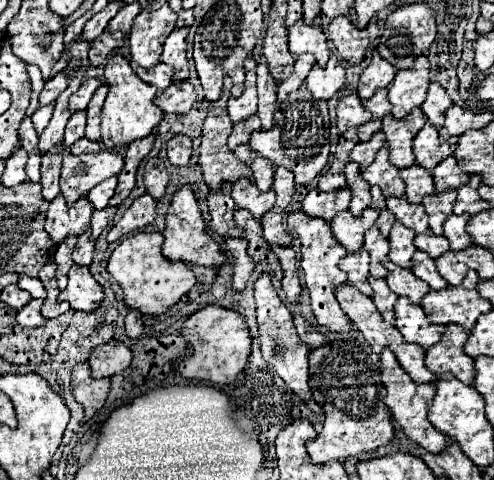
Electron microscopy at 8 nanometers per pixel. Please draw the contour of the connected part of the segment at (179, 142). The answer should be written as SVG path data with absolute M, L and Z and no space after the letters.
M176 134L166 142L166 152L168 152L170 164L174 164L174 166L188 164L190 154L192 154L192 140L188 136Z

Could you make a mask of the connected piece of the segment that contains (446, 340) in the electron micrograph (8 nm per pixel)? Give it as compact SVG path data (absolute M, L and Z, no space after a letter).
M448 324L440 344L426 350L426 368L440 376L442 372L454 374L460 382L472 384L474 380L474 360L462 350L468 340L468 334L458 324Z

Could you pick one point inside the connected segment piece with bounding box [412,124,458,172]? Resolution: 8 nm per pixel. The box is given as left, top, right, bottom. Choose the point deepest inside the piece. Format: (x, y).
(429, 151)

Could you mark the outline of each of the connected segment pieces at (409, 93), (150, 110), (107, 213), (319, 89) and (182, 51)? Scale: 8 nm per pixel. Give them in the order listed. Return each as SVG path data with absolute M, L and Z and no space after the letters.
M418 56L412 68L396 72L396 78L388 86L388 98L392 102L394 118L404 118L410 110L422 106L430 84L428 70L430 64L426 56Z
M114 52L104 68L104 78L106 84L110 86L104 108L102 108L102 142L106 148L114 148L114 146L126 146L132 140L144 138L148 136L162 120L162 110L156 108L154 104L154 96L156 96L156 88L150 84L144 84L132 70L130 62Z
M108 206L108 208L104 208L104 210L96 210L94 214L92 214L92 236L94 236L94 240L102 234L102 230L110 224L110 220L114 218L114 214L116 214L116 206Z
M330 56L326 68L314 66L306 78L306 88L312 92L316 100L330 100L344 86L344 66Z
M176 28L172 36L164 42L164 52L162 52L162 62L174 66L174 80L184 80L188 78L188 58L186 58L186 36L190 28Z

